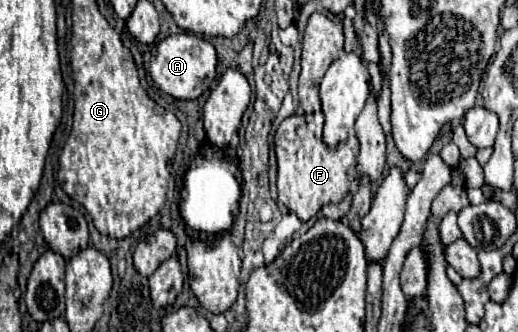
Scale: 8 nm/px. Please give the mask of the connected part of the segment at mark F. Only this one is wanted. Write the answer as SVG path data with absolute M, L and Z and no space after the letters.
M320 111L287 117L276 131L278 199L302 221L314 217L328 203L340 203L356 179L356 155L360 145L356 135L350 135L348 141L332 149L322 141L323 126L324 115Z

